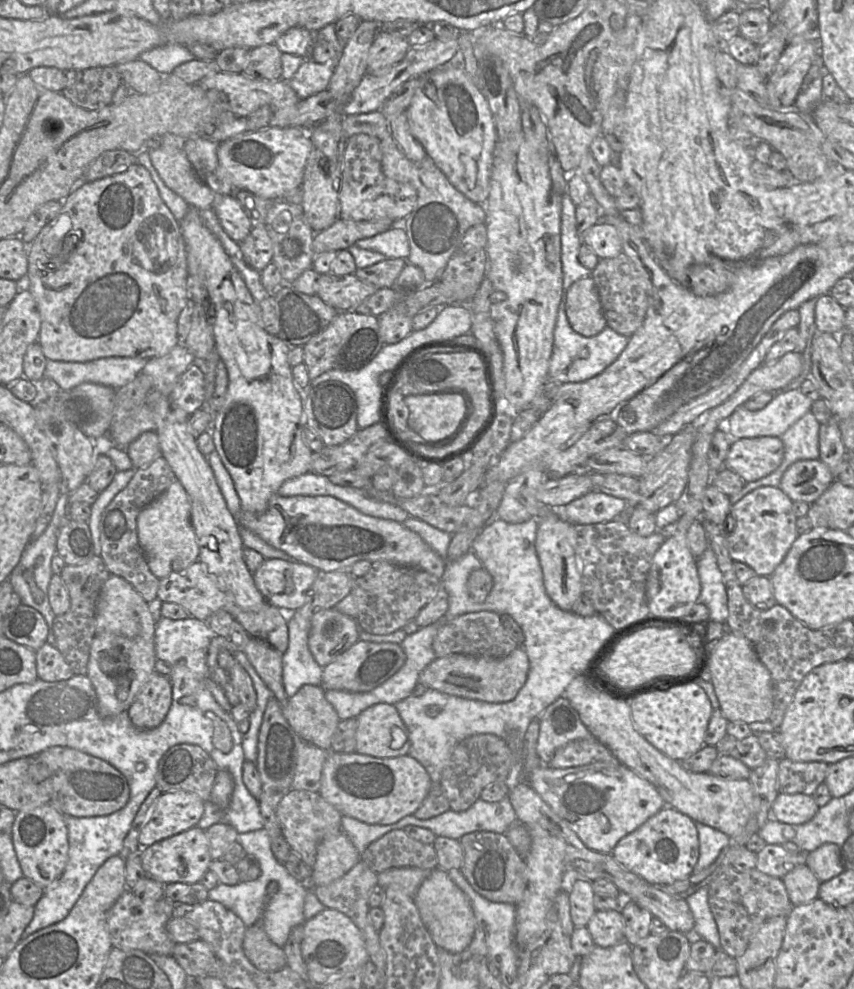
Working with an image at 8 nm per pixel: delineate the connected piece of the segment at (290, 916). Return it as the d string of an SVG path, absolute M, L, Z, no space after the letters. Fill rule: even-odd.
M262 828L255 831L238 833L236 841L240 843L246 853L255 858L261 868L261 875L256 880L239 882L235 885L220 883L209 890L208 899L221 903L241 918L247 927L260 921L269 939L279 947L286 943L291 929L299 924L304 924L304 899L308 884L295 879L286 869L284 864L279 863L271 850L271 838L267 831ZM270 882L278 883L277 891L270 895L268 885Z

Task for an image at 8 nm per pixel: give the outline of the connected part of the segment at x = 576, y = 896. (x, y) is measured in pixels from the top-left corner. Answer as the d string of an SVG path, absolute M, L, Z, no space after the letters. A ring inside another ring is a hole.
M584 879L571 881L570 914L575 928L586 927L596 913L592 882Z

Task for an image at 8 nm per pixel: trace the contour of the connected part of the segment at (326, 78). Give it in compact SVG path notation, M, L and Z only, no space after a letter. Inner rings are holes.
M337 53L333 60L325 63L317 63L309 58L304 58L288 82L300 100L327 89L339 58L340 53Z

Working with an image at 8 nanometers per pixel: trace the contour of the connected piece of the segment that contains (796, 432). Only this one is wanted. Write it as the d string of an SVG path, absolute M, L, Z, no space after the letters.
M811 411L791 425L780 436L784 445L784 458L779 467L766 477L747 483L740 491L742 498L760 487L778 487L784 472L794 462L819 459L820 425Z

